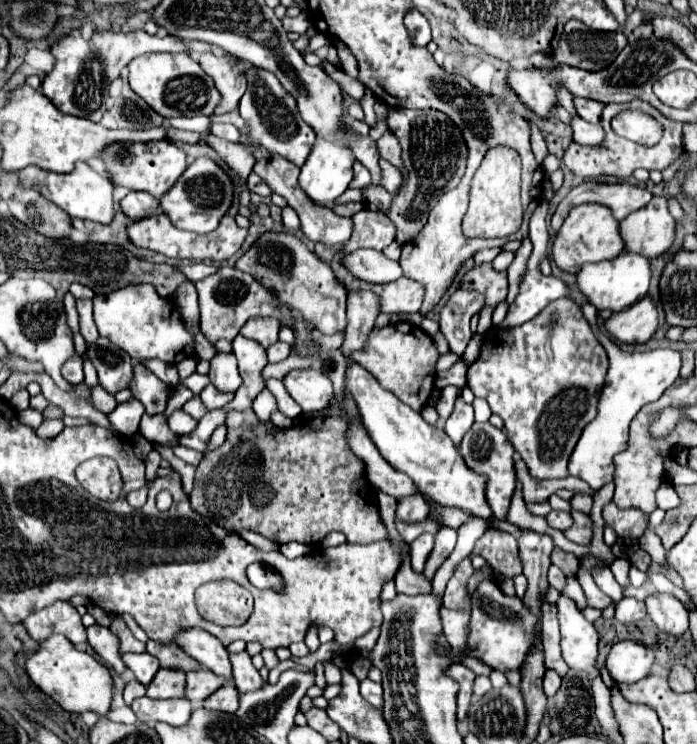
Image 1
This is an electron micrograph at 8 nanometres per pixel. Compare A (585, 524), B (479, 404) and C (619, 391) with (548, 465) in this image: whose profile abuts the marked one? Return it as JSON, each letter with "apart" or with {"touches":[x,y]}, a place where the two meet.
{"A":"apart","B":{"touches":[487,403]},"C":{"touches":[601,389]}}

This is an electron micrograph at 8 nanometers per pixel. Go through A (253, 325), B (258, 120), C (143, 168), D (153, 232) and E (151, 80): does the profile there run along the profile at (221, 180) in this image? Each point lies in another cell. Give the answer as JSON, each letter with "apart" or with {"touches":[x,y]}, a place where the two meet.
{"A":"apart","B":"apart","C":{"touches":[174,184]},"D":{"touches":[188,230]},"E":"apart"}

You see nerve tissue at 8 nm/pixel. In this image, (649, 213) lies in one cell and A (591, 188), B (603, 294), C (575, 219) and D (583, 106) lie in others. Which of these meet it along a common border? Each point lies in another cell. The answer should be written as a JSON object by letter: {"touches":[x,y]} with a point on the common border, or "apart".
{"A":{"touches":[637,210]},"B":{"touches":[638,254]},"C":{"touches":[621,235]},"D":"apart"}

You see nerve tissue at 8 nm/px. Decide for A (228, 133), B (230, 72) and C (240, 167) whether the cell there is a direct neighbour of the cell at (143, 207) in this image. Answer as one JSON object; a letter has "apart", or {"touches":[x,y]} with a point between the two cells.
{"A":"apart","B":"apart","C":"apart"}

